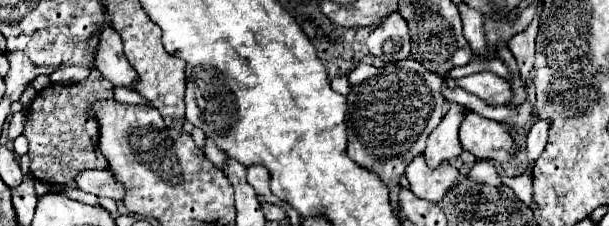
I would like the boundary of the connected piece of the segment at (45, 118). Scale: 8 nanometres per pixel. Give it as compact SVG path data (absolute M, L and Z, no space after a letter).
M91 70L91 74L77 84L63 85L52 84L37 92L27 110L23 136L29 140L31 174L37 180L59 186L75 186L75 176L79 172L89 168L103 170L109 166L97 148L99 122L89 110L97 100L113 98L113 86L101 76L99 70Z

